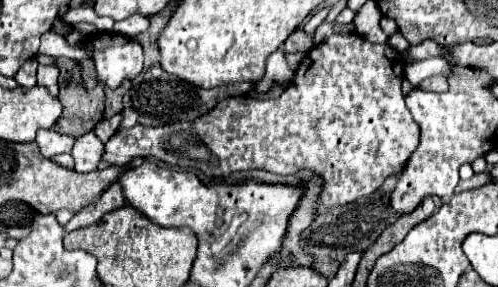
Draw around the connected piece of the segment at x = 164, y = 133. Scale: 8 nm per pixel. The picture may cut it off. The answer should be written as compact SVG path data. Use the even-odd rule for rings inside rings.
M333 34L331 38L323 40L321 44L317 44L315 48L309 50L309 56L305 56L305 64L299 66L299 70L295 72L295 78L291 80L291 84L283 90L283 94L277 100L257 100L251 96L235 96L235 98L225 98L221 100L211 112L207 112L205 116L193 120L193 122L177 122L177 124L165 124L165 126L157 126L157 128L149 128L149 126L133 126L133 128L121 128L119 132L115 132L111 136L111 140L105 144L105 152L101 156L98 170L103 170L107 166L125 166L129 164L133 158L159 158L171 166L181 166L181 168L197 168L201 172L205 172L209 178L223 178L235 170L269 170L281 176L293 174L301 168L309 168L317 174L321 174L325 178L325 190L321 194L321 206L323 208L331 208L331 206L343 206L347 202L353 202L361 196L369 196L373 194L377 188L381 188L381 184L387 180L387 176L391 174L399 174L405 166L405 162L409 160L409 156L415 152L417 144L419 144L419 128L417 122L413 120L411 112L405 106L403 100L403 92L401 92L401 80L403 80L403 60L399 56L399 52L395 52L389 46L379 46L379 44L371 44L369 40L361 38L359 34Z

